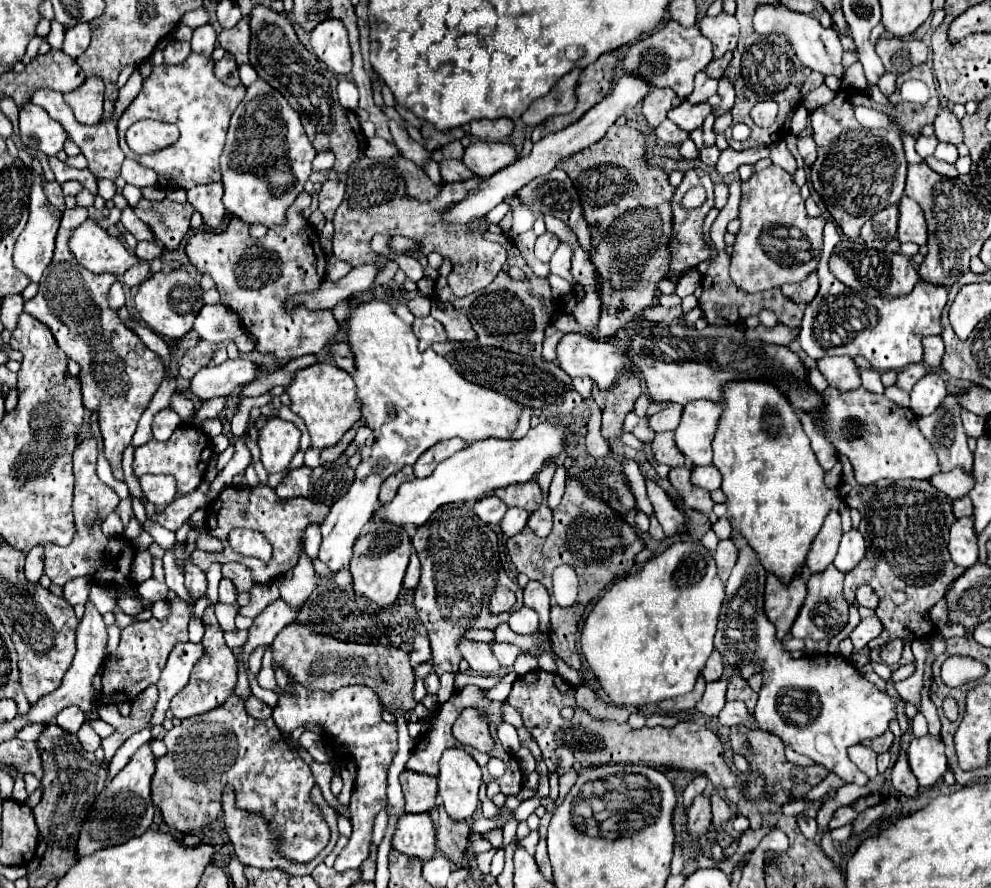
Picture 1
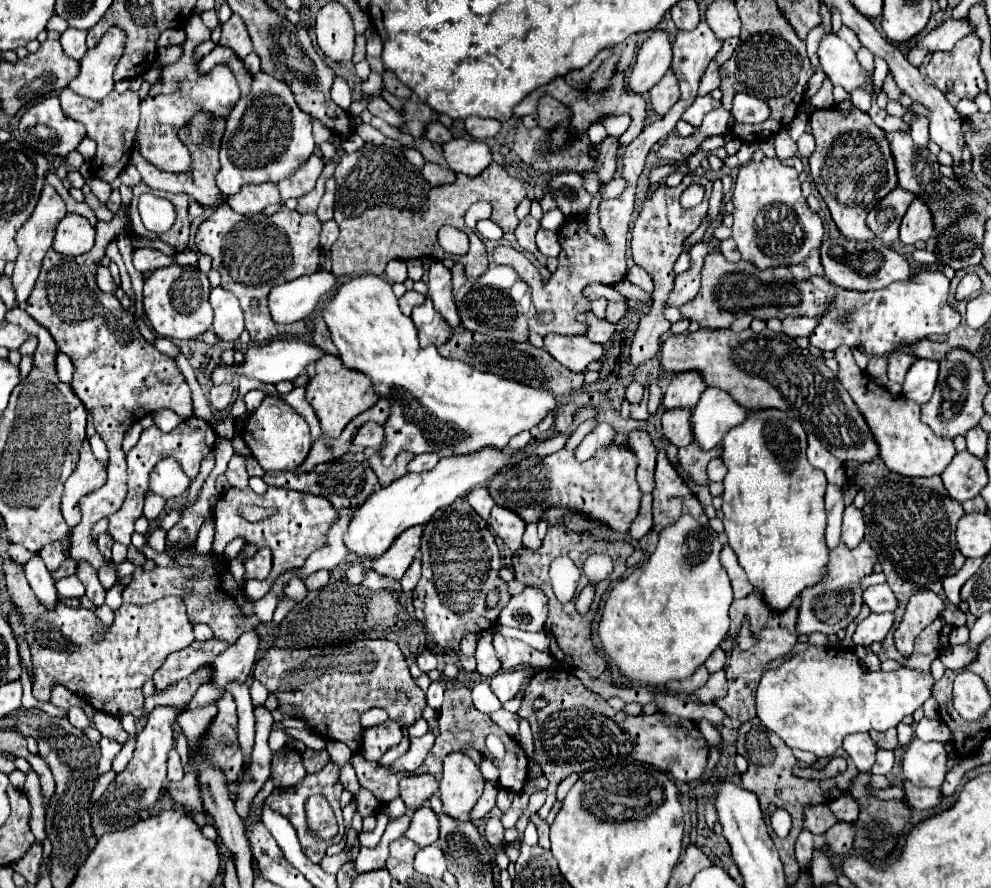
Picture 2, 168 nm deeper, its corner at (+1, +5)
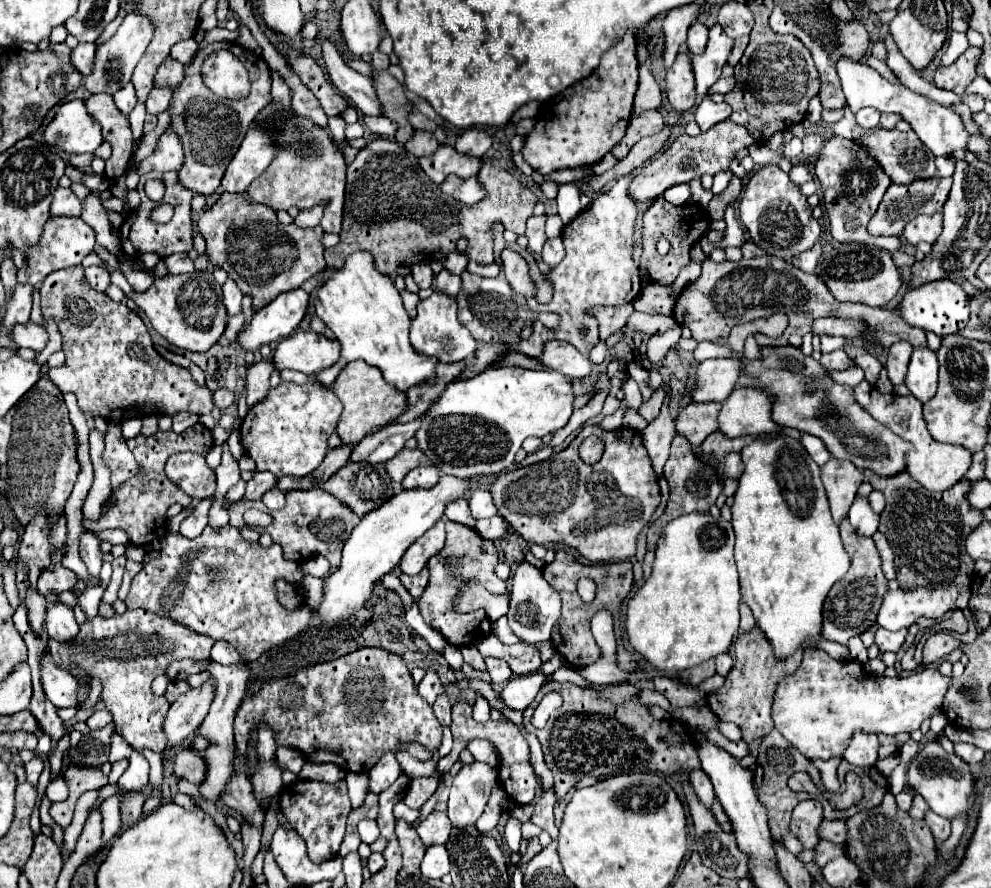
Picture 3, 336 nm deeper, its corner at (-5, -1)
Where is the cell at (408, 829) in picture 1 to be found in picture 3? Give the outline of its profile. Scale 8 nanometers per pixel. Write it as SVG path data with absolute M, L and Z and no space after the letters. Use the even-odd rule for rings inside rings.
M432 812L418 828L418 836L422 838L422 842L426 846L434 846L434 844L446 844L448 836L450 836L452 824L446 816L446 812Z

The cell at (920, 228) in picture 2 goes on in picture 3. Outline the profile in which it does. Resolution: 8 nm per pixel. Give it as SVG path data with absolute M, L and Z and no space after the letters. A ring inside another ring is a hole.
M938 212L932 216L916 216L914 220L910 220L904 228L904 238L914 246L918 242L934 244L940 232L942 232L942 214Z

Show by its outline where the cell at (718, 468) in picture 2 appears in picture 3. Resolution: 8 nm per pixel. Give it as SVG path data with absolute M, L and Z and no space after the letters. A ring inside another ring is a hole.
M728 454L724 460L724 476L738 480L742 476L742 470L744 470L744 466L740 460L740 454Z

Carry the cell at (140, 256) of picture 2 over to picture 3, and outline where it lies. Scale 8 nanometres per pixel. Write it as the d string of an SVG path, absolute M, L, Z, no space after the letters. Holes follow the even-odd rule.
M170 254L164 258L164 264L170 274L188 274L194 272L194 262L186 254Z

